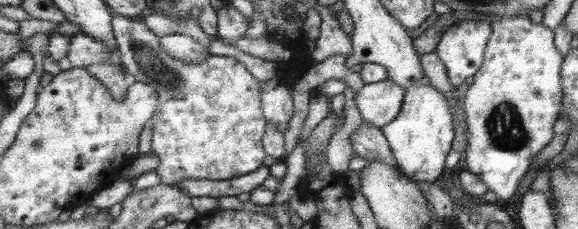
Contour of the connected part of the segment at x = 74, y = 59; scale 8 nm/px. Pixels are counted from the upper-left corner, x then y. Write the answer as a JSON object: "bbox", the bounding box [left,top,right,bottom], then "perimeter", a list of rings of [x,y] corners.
{"bbox":[68,32,110,67],"perimeter":[[[83,32],[73,33],[68,58],[75,67],[85,67],[90,64],[107,63],[110,48]]]}

